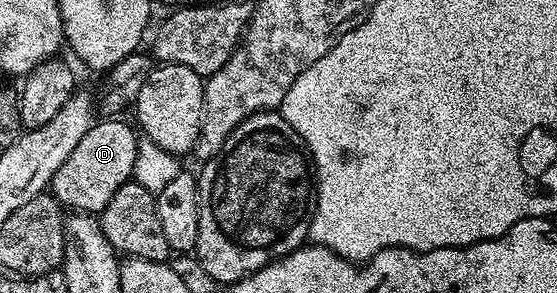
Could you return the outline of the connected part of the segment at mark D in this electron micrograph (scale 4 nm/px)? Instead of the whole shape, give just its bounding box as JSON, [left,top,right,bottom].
[50,120,141,215]

